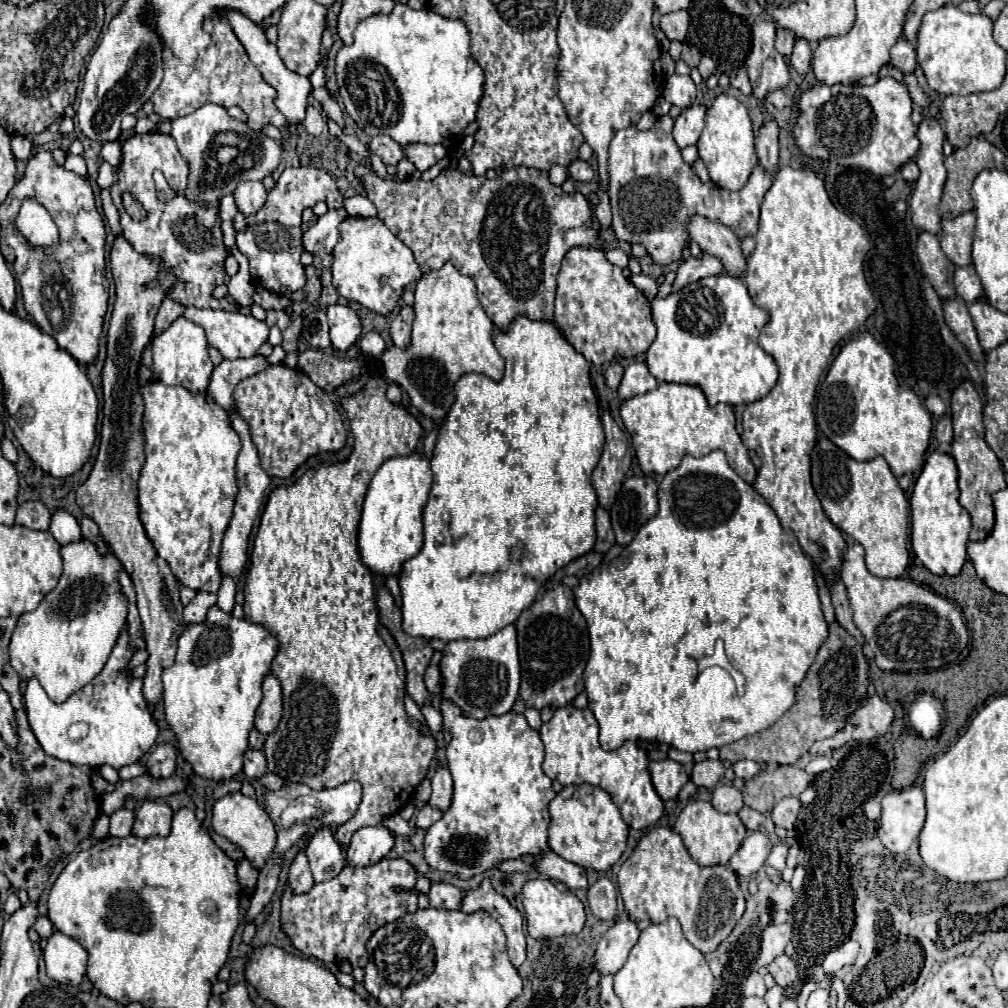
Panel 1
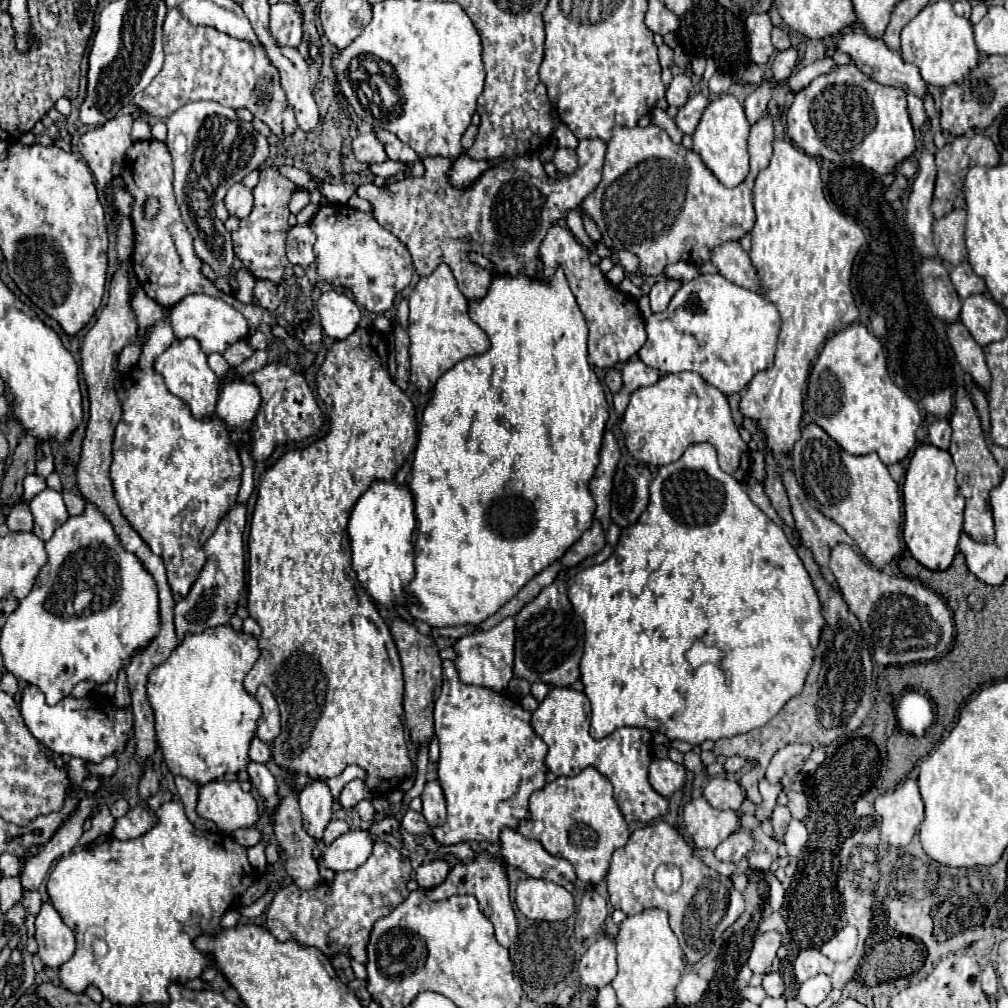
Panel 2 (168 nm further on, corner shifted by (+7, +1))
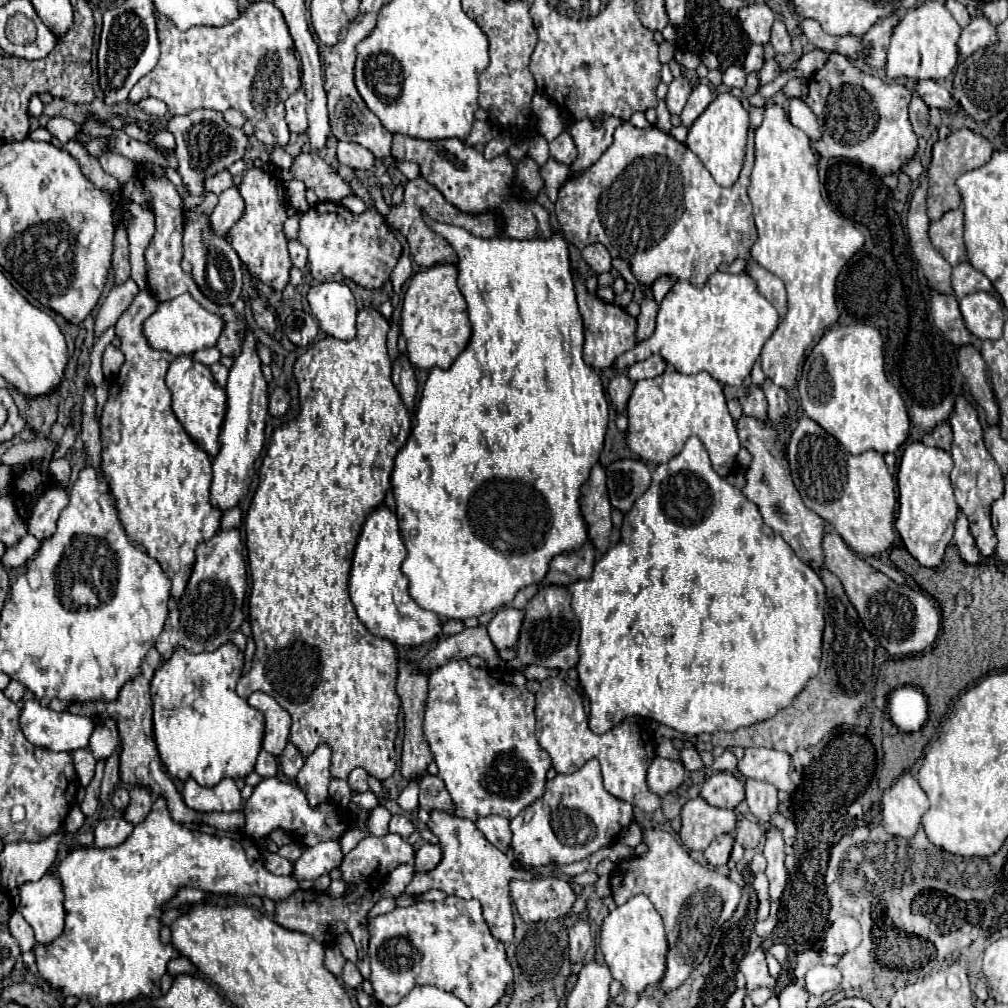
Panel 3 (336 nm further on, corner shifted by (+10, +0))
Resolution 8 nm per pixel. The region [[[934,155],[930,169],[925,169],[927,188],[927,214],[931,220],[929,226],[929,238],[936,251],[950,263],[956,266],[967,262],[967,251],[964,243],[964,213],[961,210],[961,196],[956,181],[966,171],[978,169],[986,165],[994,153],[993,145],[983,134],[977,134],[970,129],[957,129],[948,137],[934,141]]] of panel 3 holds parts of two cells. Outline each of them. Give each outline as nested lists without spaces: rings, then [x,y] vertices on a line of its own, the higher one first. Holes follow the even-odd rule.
[[[957,129],[952,131],[948,137],[934,141],[934,155],[932,155],[932,163],[930,169],[928,165],[925,169],[925,179],[928,183],[927,188],[927,214],[931,221],[941,219],[942,215],[947,211],[961,208],[961,196],[956,181],[958,177],[966,171],[978,169],[982,165],[986,165],[992,158],[994,153],[993,145],[989,139],[983,134],[977,134],[970,129]]]
[[[961,208],[947,211],[941,219],[931,221],[929,226],[932,245],[951,266],[968,261],[963,234],[964,213]]]

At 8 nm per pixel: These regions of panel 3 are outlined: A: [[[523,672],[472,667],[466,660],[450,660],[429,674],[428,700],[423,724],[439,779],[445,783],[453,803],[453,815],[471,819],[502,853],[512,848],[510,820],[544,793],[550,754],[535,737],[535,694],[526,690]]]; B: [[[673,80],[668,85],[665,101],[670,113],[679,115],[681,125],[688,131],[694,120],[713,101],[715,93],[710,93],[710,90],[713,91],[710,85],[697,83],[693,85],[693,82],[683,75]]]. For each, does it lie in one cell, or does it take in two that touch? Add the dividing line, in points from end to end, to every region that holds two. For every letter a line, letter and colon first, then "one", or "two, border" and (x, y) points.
A: two, border (509, 820), (499, 814), (489, 814), (481, 816), (475, 822)
B: two, border (694, 85), (687, 100), (679, 115)

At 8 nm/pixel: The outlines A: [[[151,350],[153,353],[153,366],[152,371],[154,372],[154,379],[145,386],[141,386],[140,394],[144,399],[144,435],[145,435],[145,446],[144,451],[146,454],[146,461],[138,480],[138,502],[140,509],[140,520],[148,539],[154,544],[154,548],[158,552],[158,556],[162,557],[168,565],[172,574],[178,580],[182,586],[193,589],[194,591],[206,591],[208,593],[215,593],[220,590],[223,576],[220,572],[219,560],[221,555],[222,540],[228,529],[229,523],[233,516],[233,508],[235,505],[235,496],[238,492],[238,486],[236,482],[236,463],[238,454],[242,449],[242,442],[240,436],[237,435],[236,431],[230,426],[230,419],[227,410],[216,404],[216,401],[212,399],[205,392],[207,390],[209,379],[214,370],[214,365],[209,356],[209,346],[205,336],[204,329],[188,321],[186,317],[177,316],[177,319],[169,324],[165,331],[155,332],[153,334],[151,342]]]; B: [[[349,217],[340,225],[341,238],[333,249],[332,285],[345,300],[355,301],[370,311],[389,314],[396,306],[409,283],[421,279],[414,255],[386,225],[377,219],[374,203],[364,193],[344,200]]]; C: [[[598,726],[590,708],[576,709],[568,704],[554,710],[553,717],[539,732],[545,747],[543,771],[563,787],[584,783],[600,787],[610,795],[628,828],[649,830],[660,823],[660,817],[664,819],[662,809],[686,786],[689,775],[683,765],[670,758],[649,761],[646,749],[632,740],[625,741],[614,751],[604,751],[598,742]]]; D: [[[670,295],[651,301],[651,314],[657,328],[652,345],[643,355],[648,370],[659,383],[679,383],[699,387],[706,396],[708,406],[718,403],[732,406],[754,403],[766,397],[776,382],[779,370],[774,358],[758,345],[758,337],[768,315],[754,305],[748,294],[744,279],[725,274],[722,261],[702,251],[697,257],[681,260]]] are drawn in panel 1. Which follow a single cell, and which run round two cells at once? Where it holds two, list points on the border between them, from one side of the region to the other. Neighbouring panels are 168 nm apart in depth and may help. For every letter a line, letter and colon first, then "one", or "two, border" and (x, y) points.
A: two, border (154, 379), (171, 385), (180, 384), (193, 392), (204, 392)
B: two, border (349, 216), (363, 217), (376, 218)
C: two, border (649, 761), (647, 768), (653, 789), (666, 803)
D: two, border (725, 274), (700, 278), (673, 292)

